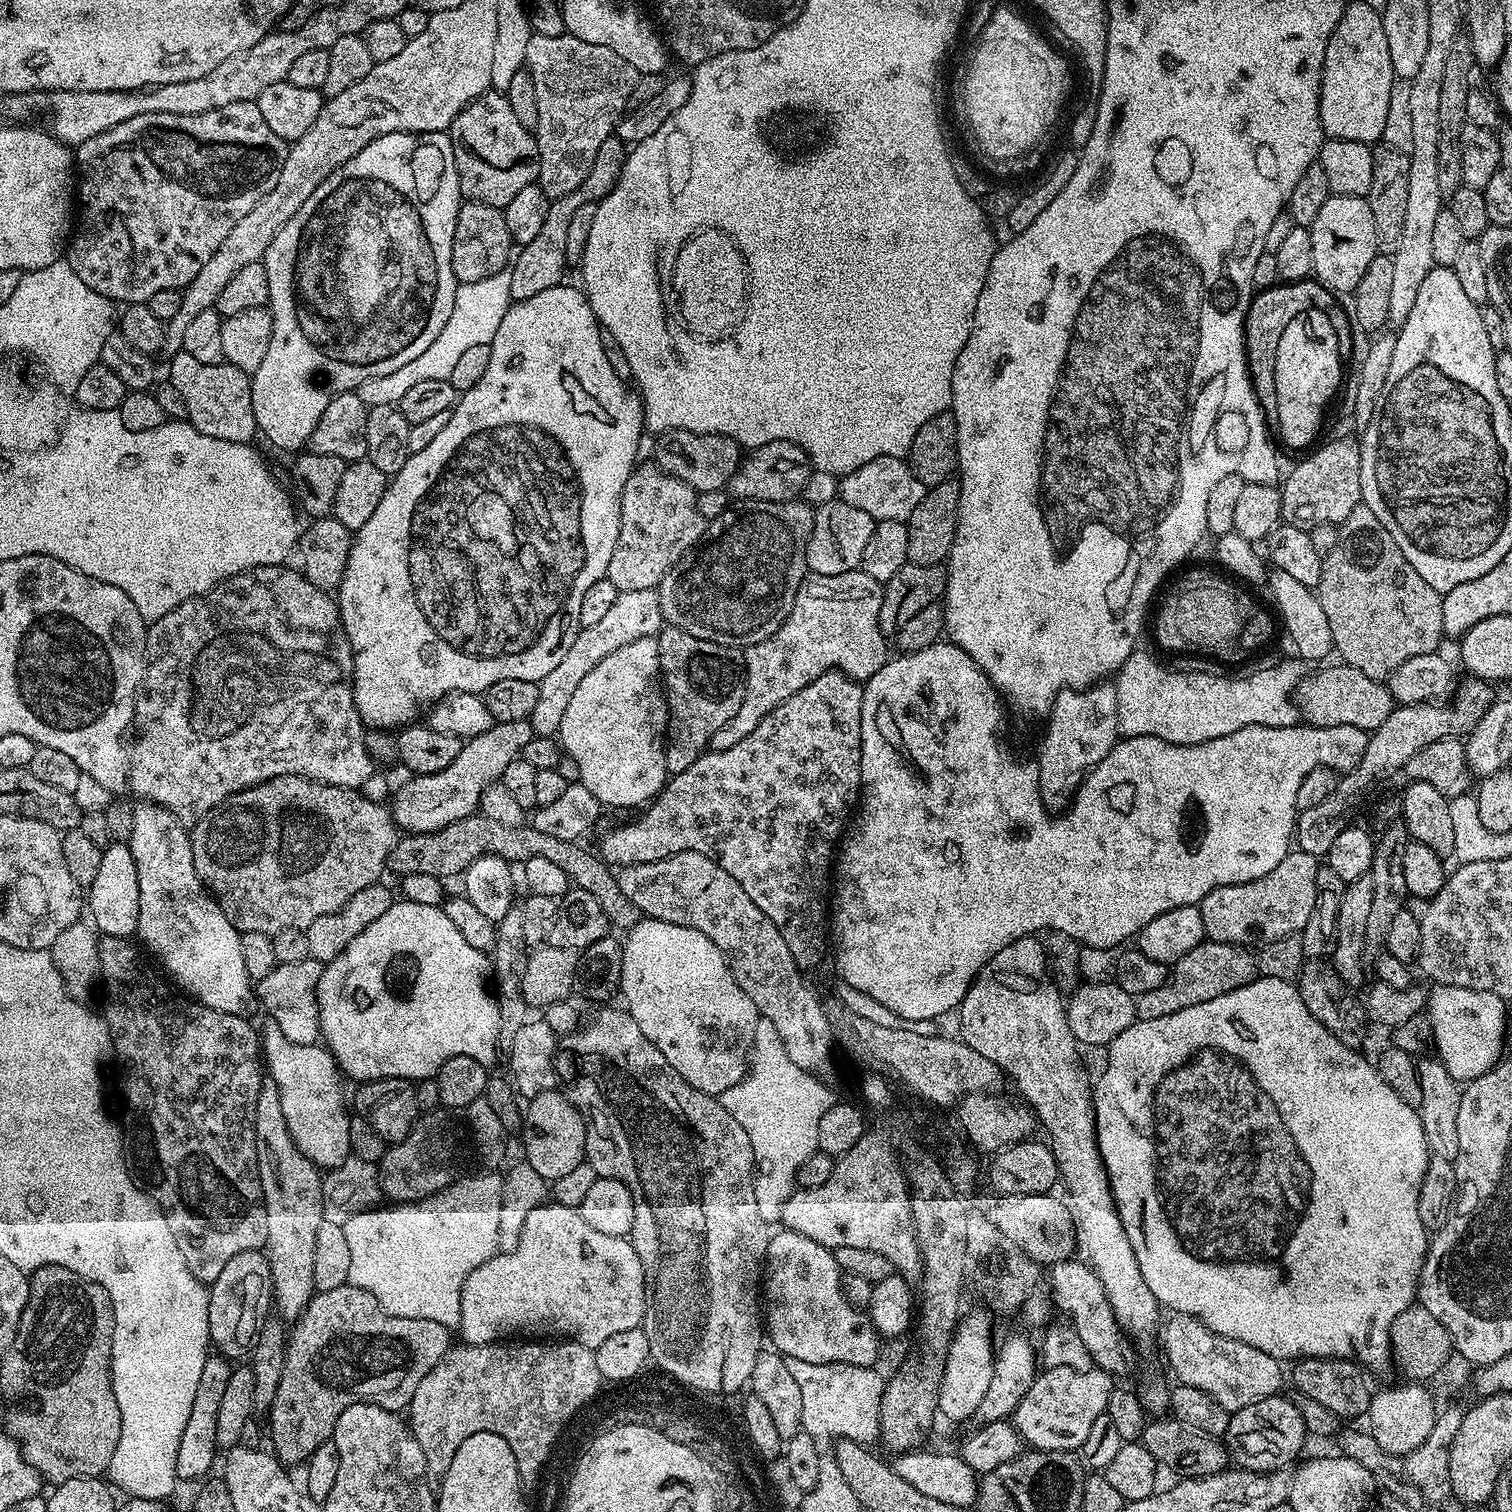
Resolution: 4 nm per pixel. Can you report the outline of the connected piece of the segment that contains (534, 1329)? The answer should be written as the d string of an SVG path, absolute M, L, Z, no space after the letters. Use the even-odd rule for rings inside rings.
M545 1202L532 1210L522 1226L521 1236L518 1238L518 1246L513 1252L500 1252L491 1256L482 1266L478 1266L466 1278L466 1282L460 1291L460 1326L459 1335L464 1335L463 1343L470 1344L494 1344L505 1338L516 1338L521 1332L524 1338L563 1338L565 1341L581 1344L595 1350L611 1338L613 1334L622 1334L622 1330L634 1330L644 1323L644 1312L648 1309L648 1291L644 1288L644 1267L631 1239L622 1236L601 1234L594 1230L594 1226L586 1223L586 1218L575 1208L560 1205L555 1202Z

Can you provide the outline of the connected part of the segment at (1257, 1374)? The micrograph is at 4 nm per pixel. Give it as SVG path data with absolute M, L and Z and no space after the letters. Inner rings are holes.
M1172 1314L1169 1317L1162 1324L1164 1356L1179 1383L1206 1390L1206 1394L1210 1394L1210 1398L1214 1398L1214 1402L1221 1404L1229 1414L1281 1391L1281 1361L1270 1354L1262 1354L1262 1350L1254 1350L1254 1346L1246 1346L1246 1342L1231 1340L1210 1331L1193 1316Z

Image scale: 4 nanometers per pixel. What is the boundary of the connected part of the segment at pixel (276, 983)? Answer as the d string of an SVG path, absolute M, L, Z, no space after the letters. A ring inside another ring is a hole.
M309 958L302 962L277 963L276 968L258 982L258 1000L268 1011L267 1019L276 1024L290 1042L315 1044L321 1039L316 991L323 973L324 964Z

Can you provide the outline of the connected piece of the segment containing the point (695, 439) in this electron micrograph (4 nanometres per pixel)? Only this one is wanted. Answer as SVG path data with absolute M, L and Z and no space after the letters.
M674 428L671 432L663 433L657 440L660 441L656 444L654 463L666 474L689 484L697 493L727 489L742 459L741 445L722 434L705 434Z

